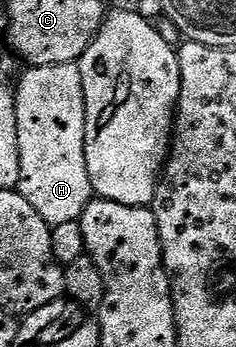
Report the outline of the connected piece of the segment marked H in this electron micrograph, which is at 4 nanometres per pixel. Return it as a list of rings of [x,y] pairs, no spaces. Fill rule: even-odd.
[[[77,62],[29,66],[17,86],[19,184],[17,189],[50,227],[80,220],[95,195],[85,155],[85,97]]]

